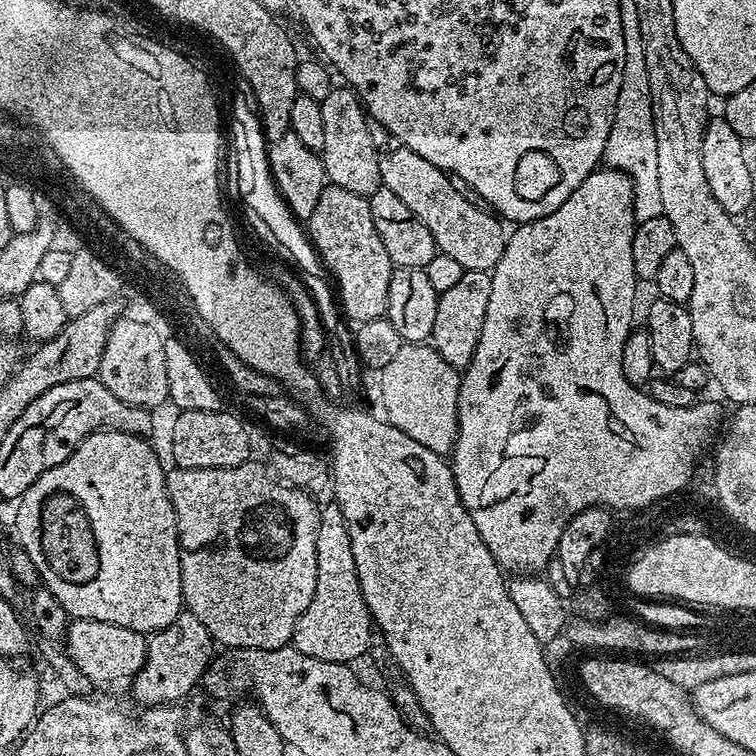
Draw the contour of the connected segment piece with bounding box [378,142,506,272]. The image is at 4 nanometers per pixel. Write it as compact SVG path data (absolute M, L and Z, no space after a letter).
M392 142L389 148L381 147L379 149L378 170L382 187L393 194L398 194L398 198L402 198L402 202L406 202L406 206L410 206L410 210L414 210L418 222L422 222L422 226L426 226L426 230L430 230L430 234L434 234L434 242L439 251L450 254L450 258L455 258L465 272L491 272L495 268L497 262L502 258L506 239L506 228L505 232L503 228L505 225L491 211L485 210L481 205L466 202L464 192L455 188L457 185L449 173L434 166L434 162L426 162L426 158L422 158L422 154L414 154L414 150L410 150L399 142Z

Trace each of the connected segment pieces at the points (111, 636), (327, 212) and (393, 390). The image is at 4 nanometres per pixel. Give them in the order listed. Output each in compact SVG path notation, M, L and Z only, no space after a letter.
M73 619L62 641L68 657L92 680L93 685L112 684L115 680L127 681L144 665L148 653L145 633L135 632L126 626L114 626L110 622Z
M328 184L322 190L322 198L318 198L318 206L314 206L314 214L310 214L306 222L306 233L313 248L319 253L323 267L332 271L331 279L338 289L343 315L345 312L355 322L381 319L388 310L393 267L390 254L386 254L386 246L382 246L382 238L378 238L378 230L374 230L374 218L370 218L368 197L353 194L351 190L342 190L342 186L337 184Z
M401 343L398 355L386 362L386 366L380 369L382 372L382 407L384 406L386 419L402 434L414 438L414 442L422 442L426 450L439 452L441 454L451 453L456 445L456 431L460 423L458 422L458 398L460 397L461 373L446 362L442 354L436 352L431 343L405 344Z

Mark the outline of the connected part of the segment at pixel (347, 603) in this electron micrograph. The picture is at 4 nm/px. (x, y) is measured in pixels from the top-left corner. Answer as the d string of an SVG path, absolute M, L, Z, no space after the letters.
M334 502L320 508L320 525L316 539L316 585L310 606L298 618L294 626L291 647L310 654L310 658L322 658L322 662L348 664L350 660L369 651L368 643L374 633L374 621L368 611L362 586L358 582L358 570L354 566L354 550L350 542L350 530L342 510Z

